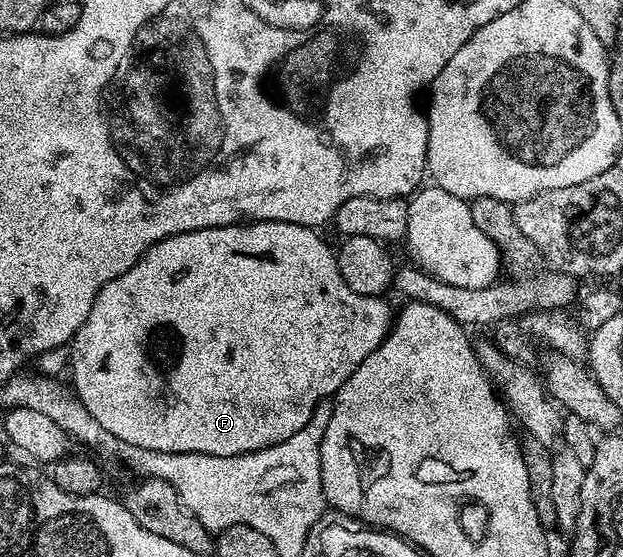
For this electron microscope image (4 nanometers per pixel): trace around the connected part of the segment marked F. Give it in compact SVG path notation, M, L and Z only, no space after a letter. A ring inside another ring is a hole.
M251 221L241 225L184 231L156 243L136 264L128 267L128 271L124 271L124 275L112 279L112 283L108 283L96 295L96 299L92 303L92 311L88 311L88 319L84 319L80 331L75 335L72 342L72 352L69 354L68 373L74 376L73 395L88 409L93 419L100 423L100 427L110 431L116 439L123 440L124 443L128 443L132 447L144 447L153 453L199 453L200 455L231 457L232 455L244 455L252 451L266 449L270 445L289 439L291 435L296 435L296 431L300 431L300 427L304 427L308 423L308 419L312 419L312 411L316 406L322 401L333 398L334 394L338 392L338 388L348 379L348 375L352 375L352 371L356 371L356 367L360 363L364 363L368 359L368 355L372 355L374 346L385 339L392 324L392 309L390 313L390 305L386 302L387 298L385 296L356 295L356 291L352 291L352 287L348 287L348 283L344 283L344 279L340 275L335 250L329 249L325 239L318 233L321 232L315 231L309 225L297 225L283 221Z

